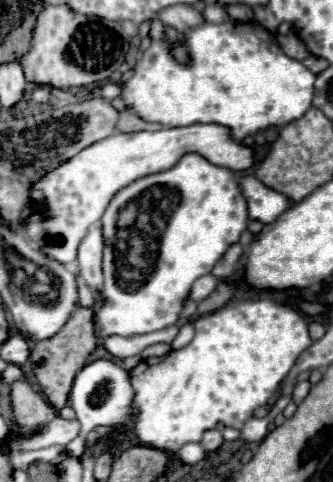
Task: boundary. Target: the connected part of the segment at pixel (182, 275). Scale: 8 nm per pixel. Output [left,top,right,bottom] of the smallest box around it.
[95,154,247,338]

